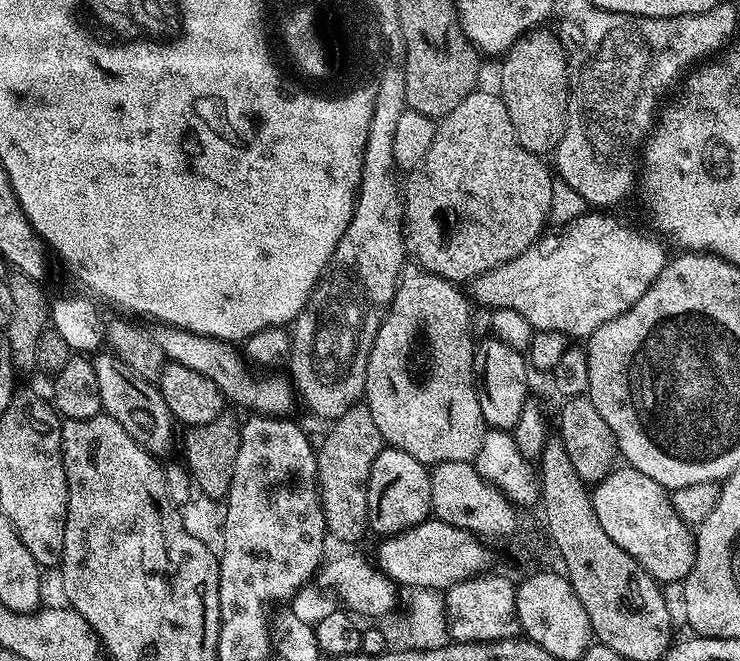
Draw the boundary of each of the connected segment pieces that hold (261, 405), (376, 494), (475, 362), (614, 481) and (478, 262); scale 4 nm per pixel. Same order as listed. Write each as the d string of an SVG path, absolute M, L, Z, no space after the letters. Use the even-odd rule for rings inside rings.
M160 326L155 329L154 335L158 346L162 346L165 361L181 364L190 370L198 370L198 374L206 374L220 387L220 393L229 401L236 404L245 404L260 414L280 414L283 413L284 404L280 400L272 400L272 384L266 380L264 382L250 381L249 374L244 371L240 362L241 353L235 352L233 345L226 340L215 340L209 336L186 332L181 328L171 326Z
M385 446L374 458L374 466L368 479L368 527L381 537L394 536L405 532L415 524L429 519L432 511L430 486L433 477L429 469L418 463L410 454L391 446Z
M489 335L475 345L472 354L472 371L476 377L476 393L482 406L482 418L489 429L502 428L511 430L522 414L522 406L530 395L528 376L530 365L525 353L519 348L508 346L498 337Z
M617 466L608 473L608 477L591 489L594 514L598 514L598 522L602 522L602 530L626 550L640 563L641 566L661 585L669 586L675 582L682 582L692 573L694 558L696 557L696 542L694 532L689 525L680 520L675 510L669 493L654 478L646 478L636 468L631 466Z
M477 90L466 98L462 98L462 102L458 102L458 106L454 106L454 110L450 110L450 114L446 114L444 119L437 123L434 142L430 142L430 150L426 150L426 158L422 158L420 165L407 173L406 179L403 181L404 246L407 255L411 259L413 256L416 259L413 261L419 267L453 282L461 282L460 280L471 282L477 276L486 274L514 258L518 258L518 254L525 252L545 231L546 225L544 223L547 222L548 215L552 212L552 180L554 181L554 176L549 165L547 168L540 160L543 159L537 153L526 150L526 146L522 146L522 142L518 142L514 122L510 122L510 110L506 110L503 98L495 91Z

